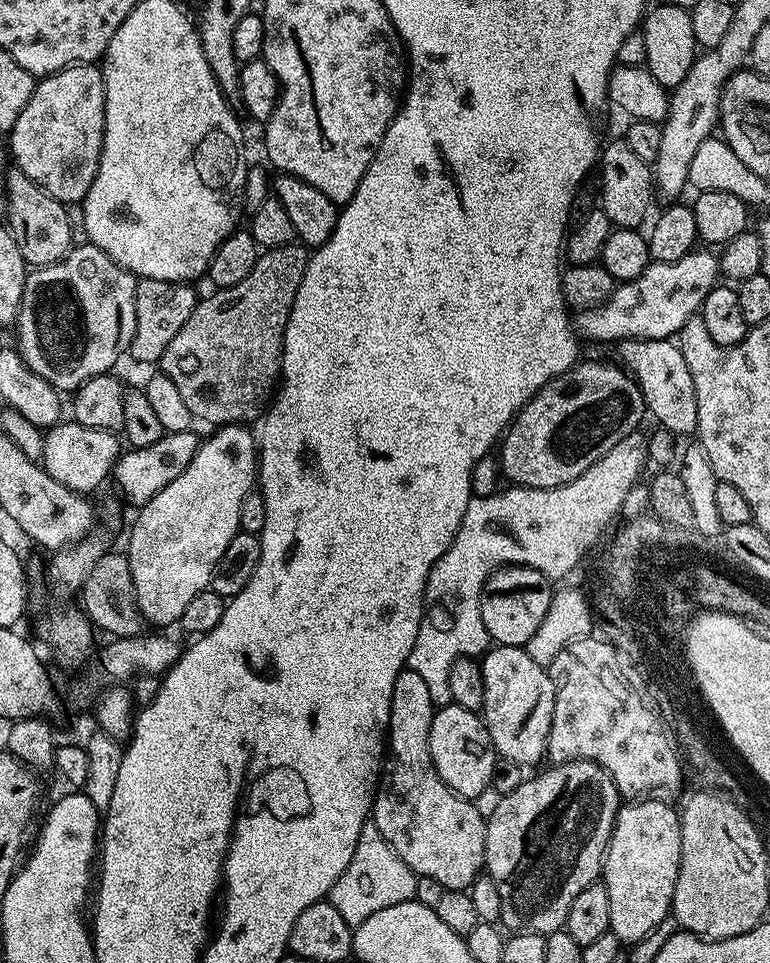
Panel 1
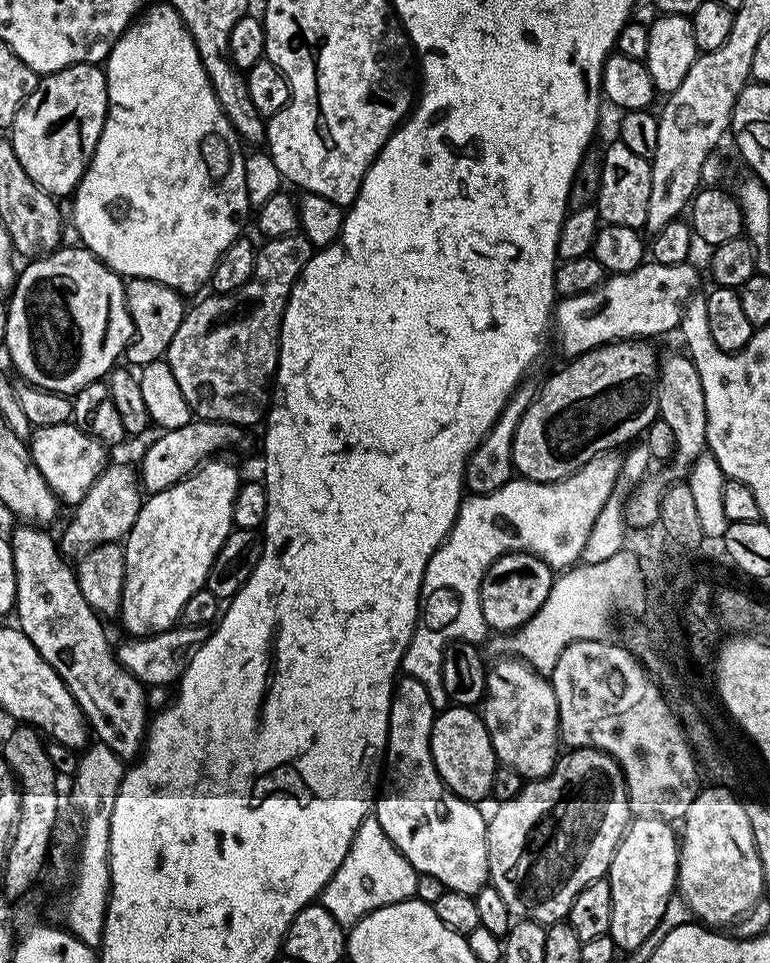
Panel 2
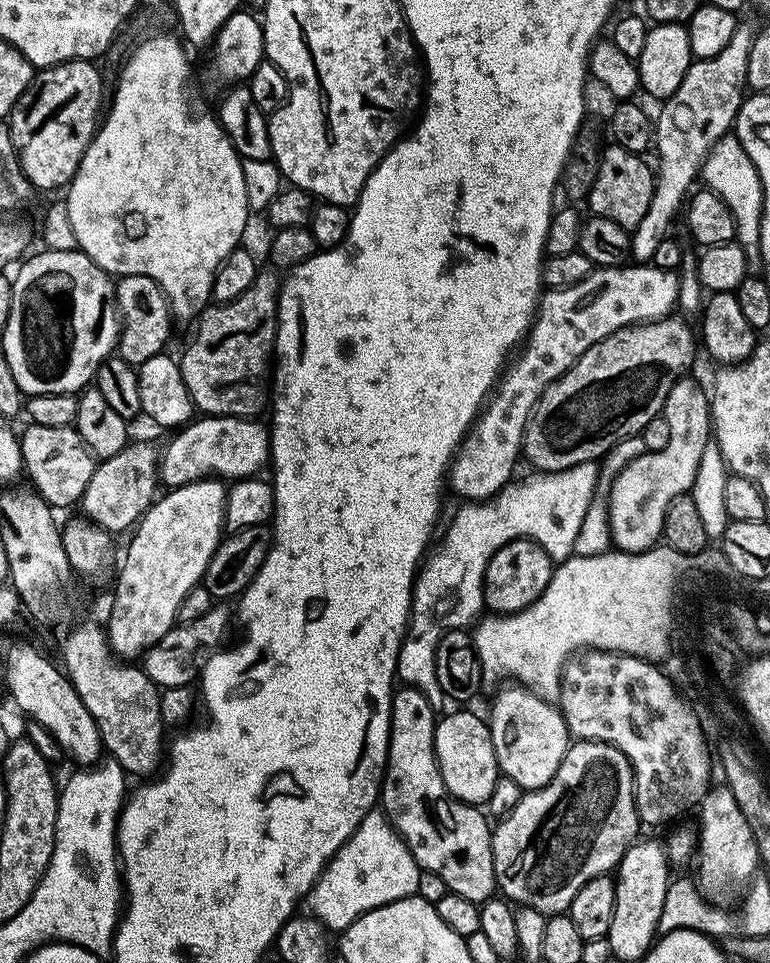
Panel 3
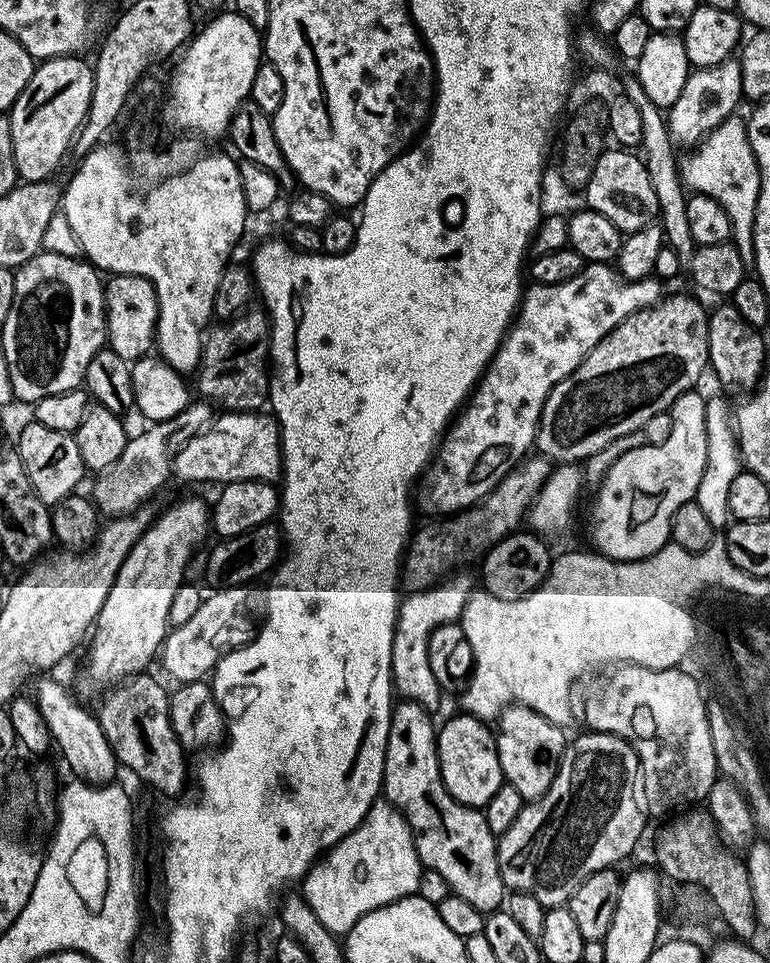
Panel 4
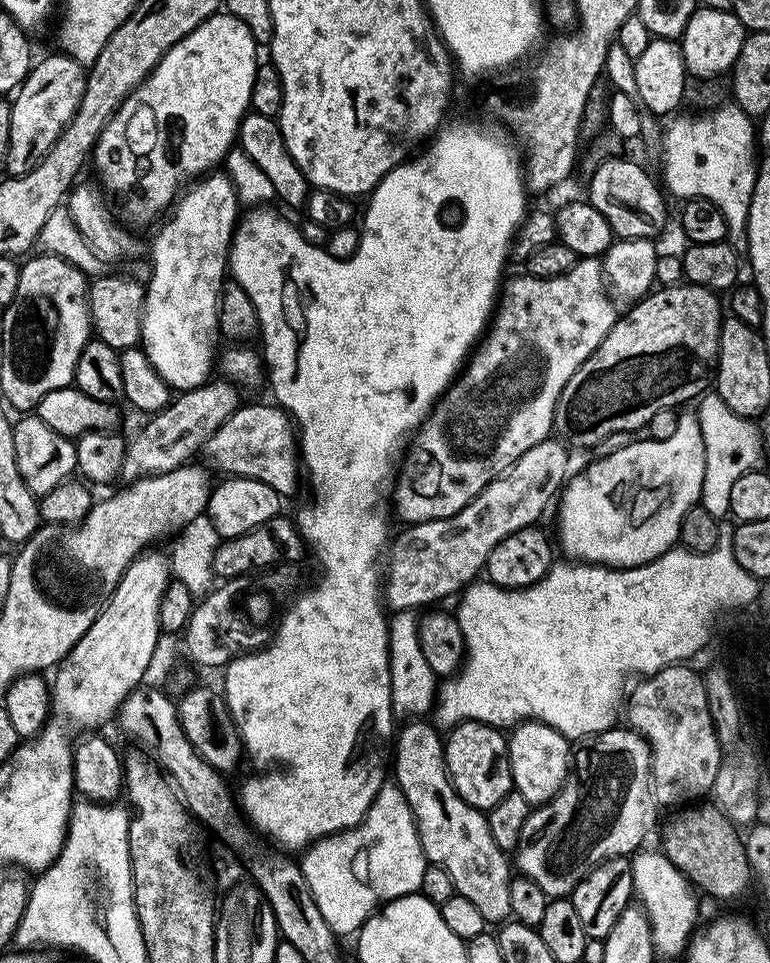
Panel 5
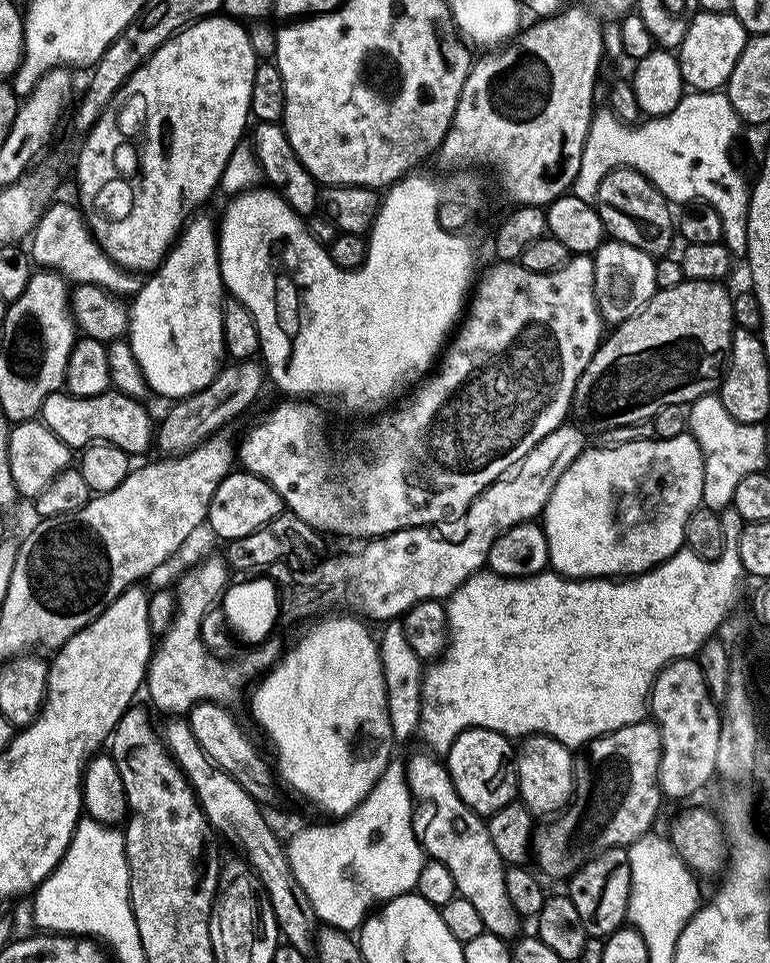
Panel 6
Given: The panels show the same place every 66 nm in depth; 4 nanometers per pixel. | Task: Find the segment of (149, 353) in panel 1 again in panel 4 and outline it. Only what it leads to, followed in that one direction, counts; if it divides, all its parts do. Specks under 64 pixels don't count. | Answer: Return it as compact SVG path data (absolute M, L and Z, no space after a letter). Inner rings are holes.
M112 274L107 277L104 286L104 313L108 327L107 347L118 354L118 358L129 362L141 360L143 356L153 351L156 338L156 323L158 322L158 294L154 285L145 276L138 274Z

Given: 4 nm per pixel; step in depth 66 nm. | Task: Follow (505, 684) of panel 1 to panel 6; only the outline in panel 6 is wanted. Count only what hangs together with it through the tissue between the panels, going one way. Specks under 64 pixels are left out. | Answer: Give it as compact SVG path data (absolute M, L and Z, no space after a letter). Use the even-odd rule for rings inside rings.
M525 736L519 741L514 752L516 758L516 786L522 803L531 810L533 817L548 818L567 806L572 799L572 790L576 787L576 770L573 753L562 742L549 736Z

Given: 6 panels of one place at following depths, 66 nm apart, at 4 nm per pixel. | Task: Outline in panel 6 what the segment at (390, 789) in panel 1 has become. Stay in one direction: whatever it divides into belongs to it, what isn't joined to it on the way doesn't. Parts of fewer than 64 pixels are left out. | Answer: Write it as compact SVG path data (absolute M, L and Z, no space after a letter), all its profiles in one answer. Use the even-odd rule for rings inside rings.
M419 751L406 760L406 775L413 797L417 801L425 800L432 807L432 817L424 824L423 851L431 859L442 862L442 866L454 874L458 895L478 909L486 932L505 938L519 937L522 918L518 910L514 910L510 894L506 894L506 865L498 850L494 850L485 817L479 816L466 806L466 802L462 802L445 761L431 751Z

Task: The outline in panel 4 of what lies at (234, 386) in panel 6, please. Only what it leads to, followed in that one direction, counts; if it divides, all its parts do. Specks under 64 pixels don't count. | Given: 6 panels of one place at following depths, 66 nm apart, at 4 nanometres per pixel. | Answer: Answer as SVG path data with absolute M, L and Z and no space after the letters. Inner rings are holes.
M196 398L186 406L186 410L182 410L182 414L174 414L174 418L166 418L157 424L149 423L145 432L140 432L137 436L135 433L126 442L126 450L122 450L118 462L114 462L114 466L110 466L95 477L94 503L97 509L105 517L115 518L127 516L144 506L152 494L170 480L172 463L178 450L182 450L182 446L186 446L190 438L203 432L213 419L213 405Z

